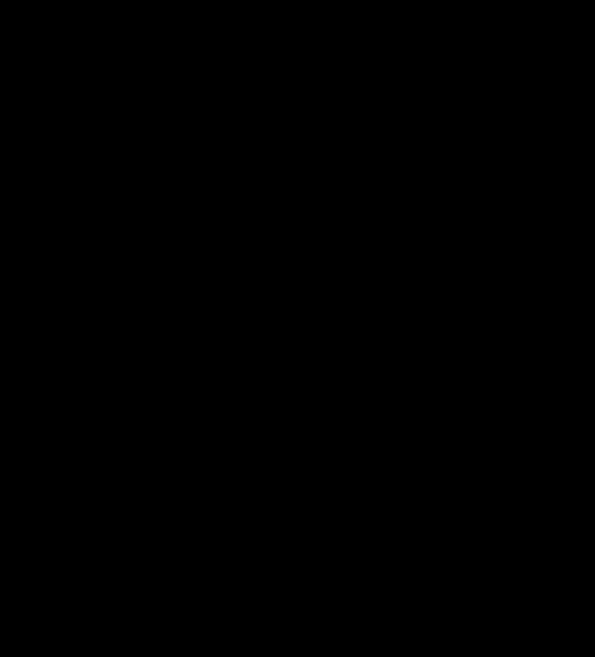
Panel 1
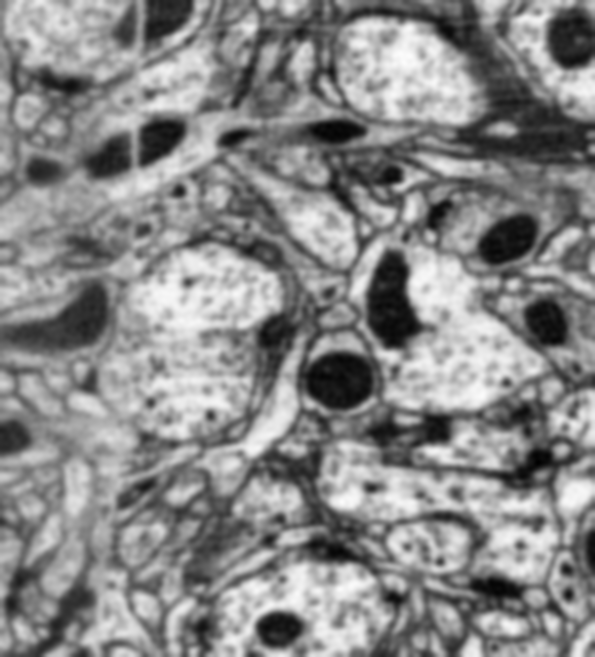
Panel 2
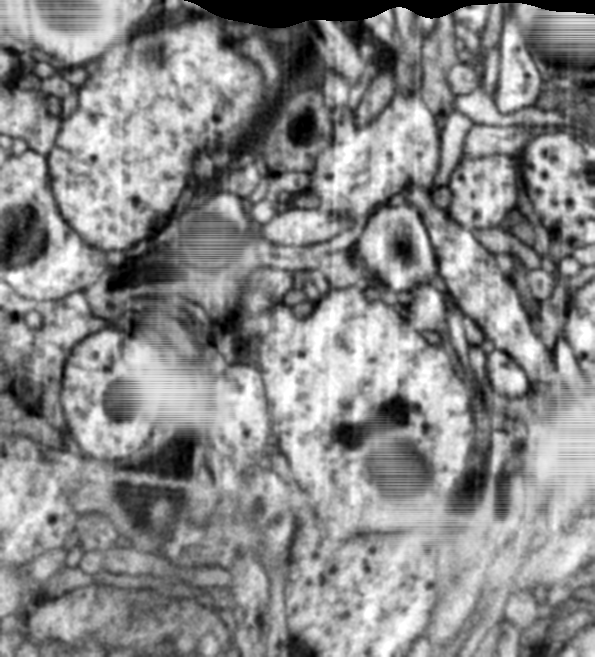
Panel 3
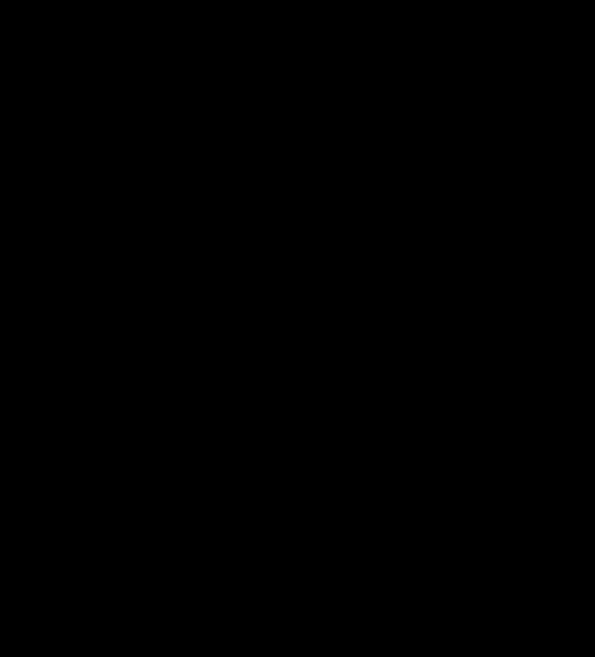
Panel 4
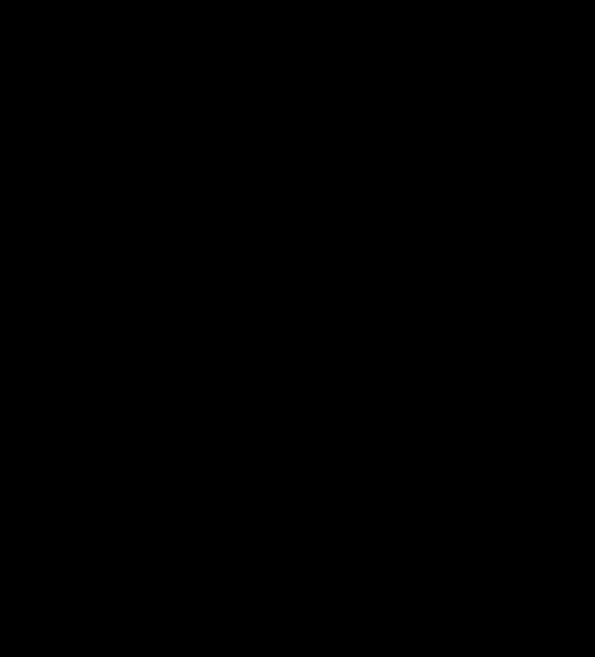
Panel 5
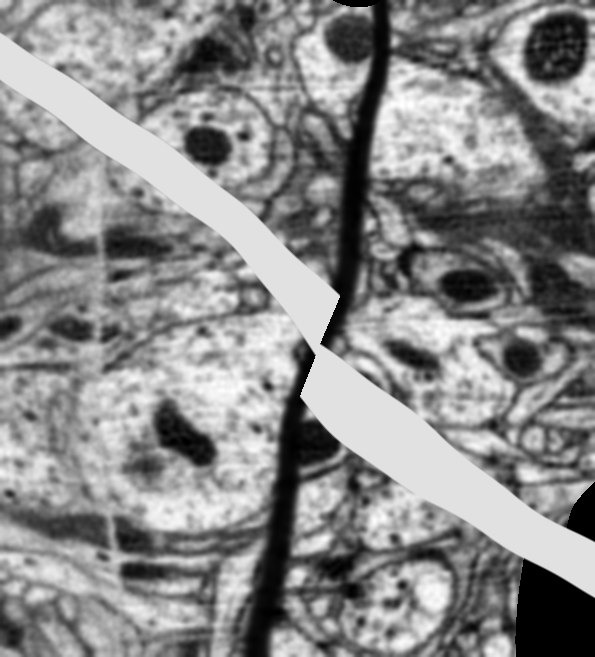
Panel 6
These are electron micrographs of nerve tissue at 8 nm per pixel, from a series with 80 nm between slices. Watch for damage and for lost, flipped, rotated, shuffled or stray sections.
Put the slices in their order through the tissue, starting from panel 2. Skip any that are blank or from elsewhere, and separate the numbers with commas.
2, 6, 3

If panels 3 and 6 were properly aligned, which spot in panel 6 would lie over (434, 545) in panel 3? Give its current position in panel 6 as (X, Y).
(77, 507)

